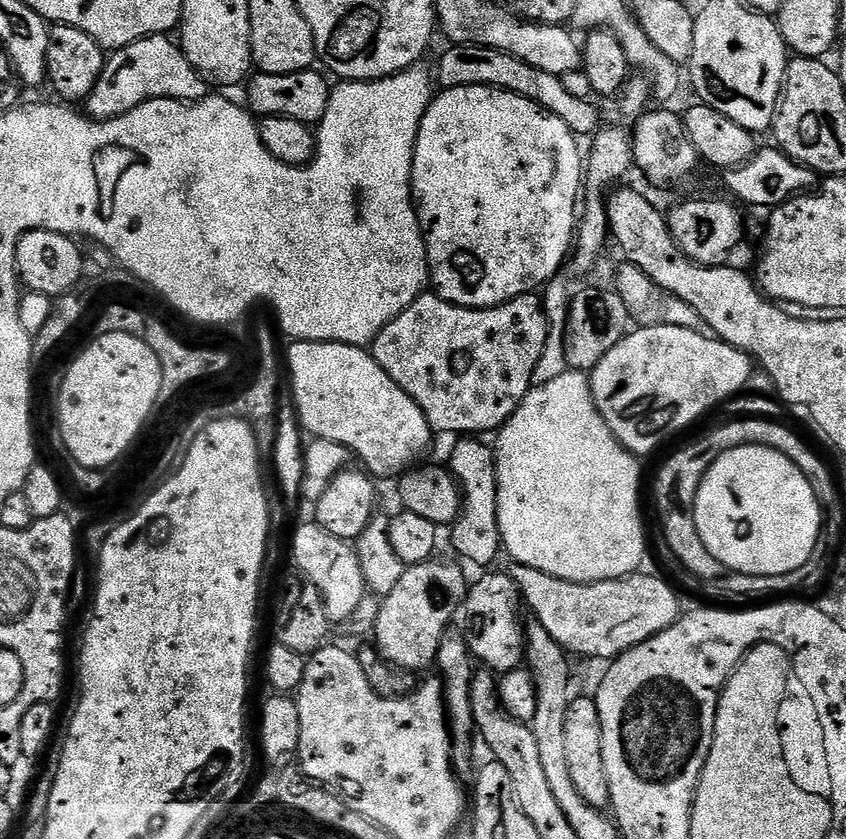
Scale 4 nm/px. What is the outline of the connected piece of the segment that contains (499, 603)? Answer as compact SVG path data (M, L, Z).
M507 571L488 572L480 581L469 587L462 605L464 628L462 635L473 657L485 669L505 674L521 667L526 656L526 624L520 621L522 601L518 586L508 577Z

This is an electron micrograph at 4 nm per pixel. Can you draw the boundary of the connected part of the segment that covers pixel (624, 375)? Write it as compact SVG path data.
M672 325L637 327L629 331L618 346L614 346L610 354L598 362L598 366L592 368L592 400L598 406L606 426L610 426L614 438L618 438L618 442L633 456L645 458L655 448L662 447L671 436L678 435L683 428L702 419L711 408L718 407L735 392L744 392L753 371L752 357L703 331Z

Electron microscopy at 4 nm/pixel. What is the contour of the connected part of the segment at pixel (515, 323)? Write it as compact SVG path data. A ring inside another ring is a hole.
M428 290L417 300L410 302L406 306L406 310L402 310L402 314L398 314L398 318L394 318L394 322L390 322L378 333L370 345L370 351L372 357L378 362L378 366L382 366L382 370L386 370L386 374L390 374L390 378L394 378L394 382L398 382L398 386L402 386L402 390L406 390L406 394L410 394L410 398L414 398L414 402L422 410L422 414L426 414L426 422L432 427L433 433L484 434L480 432L492 431L495 433L503 428L505 422L514 414L514 410L518 410L518 406L526 398L526 394L532 391L535 366L538 365L538 360L546 347L547 332L547 316L539 295L519 296L496 308L463 308L448 300L443 300L441 296L436 295L435 291Z

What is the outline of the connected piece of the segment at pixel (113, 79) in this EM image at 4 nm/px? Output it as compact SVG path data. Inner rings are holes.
M167 35L147 36L125 48L115 49L107 57L104 73L86 101L87 115L93 120L113 120L147 100L187 100L195 102L209 95L210 85L187 66L176 68L176 60L168 56ZM88 107L88 108L87 108Z

